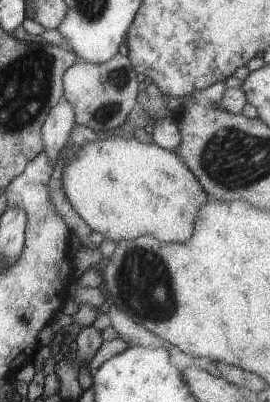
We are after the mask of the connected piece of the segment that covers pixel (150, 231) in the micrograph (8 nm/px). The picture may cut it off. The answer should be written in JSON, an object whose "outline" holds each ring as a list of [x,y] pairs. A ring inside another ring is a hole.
{"outline":[[[110,135],[104,140],[85,142],[79,152],[66,158],[61,170],[62,190],[75,214],[87,224],[89,230],[115,242],[144,235],[163,243],[185,242],[193,231],[195,212],[210,198],[174,152],[167,152],[154,143],[141,143],[134,137]]]}

